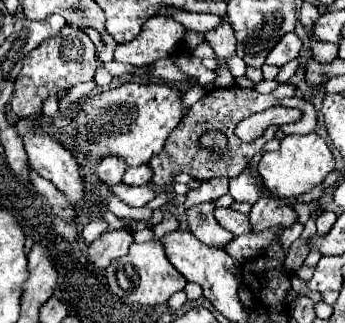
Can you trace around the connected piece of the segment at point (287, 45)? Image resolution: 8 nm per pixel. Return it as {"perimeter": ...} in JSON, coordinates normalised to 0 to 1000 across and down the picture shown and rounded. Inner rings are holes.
{"perimeter":[[[829,102],[829,108],[812,121],[812,133],[777,164],[771,195],[800,201],[800,207],[817,207],[823,195],[835,195],[835,189],[846,189],[852,176],[864,176],[870,152],[875,152],[875,127],[858,115],[858,102]]]}

